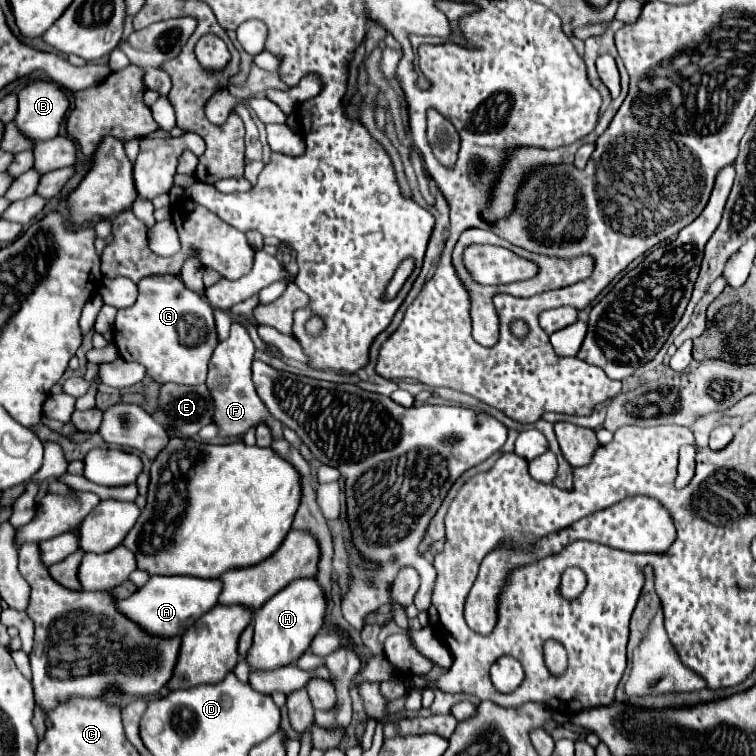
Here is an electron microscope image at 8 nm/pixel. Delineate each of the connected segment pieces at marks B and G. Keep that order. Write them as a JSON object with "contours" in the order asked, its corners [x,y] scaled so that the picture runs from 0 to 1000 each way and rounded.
{"contours":[[[[53,106],[24,124],[24,151],[19,161],[42,190],[50,190],[77,180],[87,146],[87,119],[71,108]]],[[[206,362],[183,373],[183,397],[177,405],[156,410],[151,426],[151,455],[159,474],[183,479],[204,505],[230,505],[243,511],[270,508],[275,476],[291,455],[280,405],[270,392],[243,378],[235,365]]]]}

